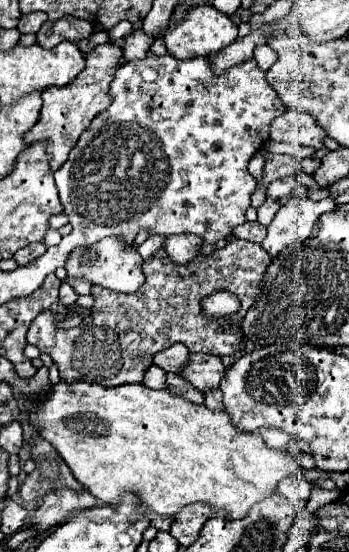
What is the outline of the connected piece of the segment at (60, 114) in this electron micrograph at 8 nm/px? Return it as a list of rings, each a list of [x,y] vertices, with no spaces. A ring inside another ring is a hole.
[[[101,44],[93,52],[87,54],[87,66],[85,70],[67,86],[55,86],[43,90],[43,108],[41,108],[41,118],[39,122],[23,136],[25,144],[33,142],[47,142],[47,150],[51,156],[51,172],[59,170],[71,152],[71,148],[77,144],[79,136],[85,132],[85,128],[91,124],[91,120],[103,112],[111,104],[109,96],[109,84],[113,80],[115,70],[119,68],[121,60],[121,48],[115,44]]]

